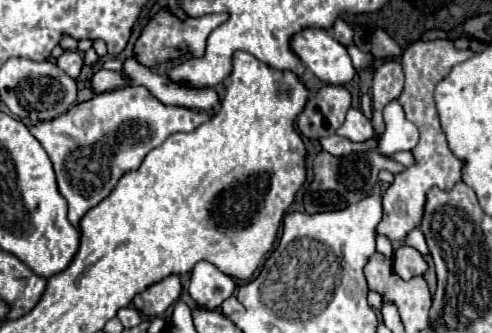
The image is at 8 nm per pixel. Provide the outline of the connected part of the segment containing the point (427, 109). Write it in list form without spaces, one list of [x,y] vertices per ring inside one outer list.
[[[448,39],[416,41],[402,55],[402,69],[406,75],[406,85],[404,85],[402,95],[398,97],[398,103],[402,105],[406,119],[418,127],[420,141],[418,141],[416,149],[412,151],[416,157],[416,165],[408,167],[404,173],[396,175],[394,183],[382,195],[384,219],[378,225],[378,233],[388,237],[392,243],[402,241],[404,235],[422,221],[426,193],[432,187],[440,187],[442,191],[450,191],[462,177],[462,163],[460,163],[460,159],[456,159],[452,155],[452,151],[446,143],[446,135],[440,127],[440,119],[438,119],[436,105],[434,105],[434,87],[436,87],[436,83],[440,83],[448,75],[452,65],[462,63],[462,61],[470,59],[472,55],[474,53],[470,49],[460,51]]]

